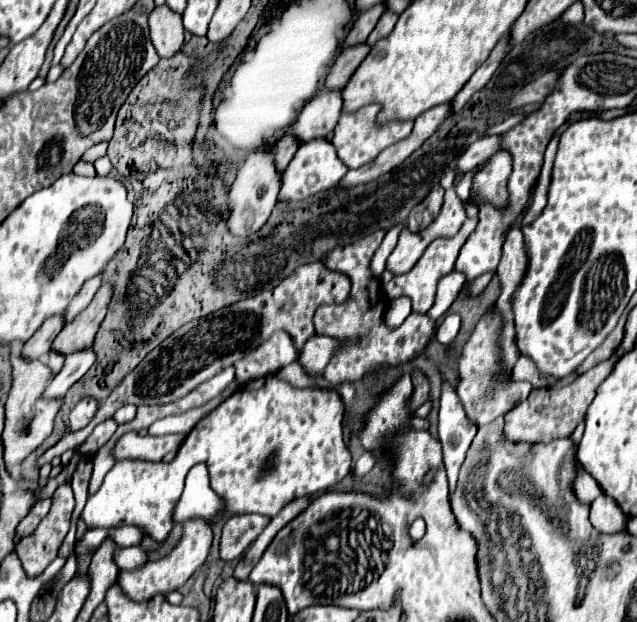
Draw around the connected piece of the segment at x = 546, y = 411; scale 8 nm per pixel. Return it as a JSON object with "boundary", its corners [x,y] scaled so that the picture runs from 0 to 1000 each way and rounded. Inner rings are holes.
{"boundary":[[[969,574],[934,587],[912,606],[906,606],[900,616],[881,622],[881,625],[837,625],[830,641],[815,648],[808,658],[802,658],[793,667],[793,703],[802,709],[827,709],[827,712],[862,712],[878,703],[893,703],[900,690],[918,674],[922,654],[934,641],[937,622],[956,606],[969,584]]]}

